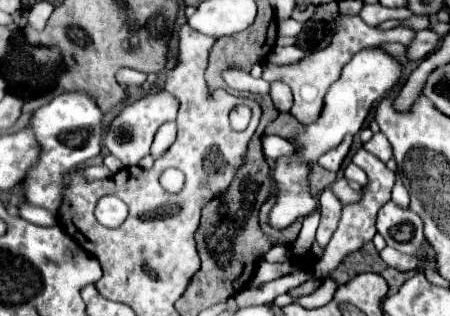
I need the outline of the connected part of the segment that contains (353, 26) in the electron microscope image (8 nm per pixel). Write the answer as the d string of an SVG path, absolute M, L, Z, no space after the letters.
M340 16L338 18L338 30L336 30L336 34L332 38L332 44L326 50L316 52L308 60L302 60L302 62L292 64L292 66L276 66L276 64L266 62L262 76L268 82L272 82L272 80L286 82L292 88L292 94L294 94L294 104L290 108L290 114L298 122L310 122L312 118L316 118L316 114L320 114L322 98L324 98L328 86L340 76L342 66L346 62L350 62L350 58L356 52L360 52L364 48L370 48L370 46L380 46L384 42L390 42L390 40L396 40L396 42L402 42L402 44L410 44L412 38L414 38L414 32L406 30L406 28L392 28L392 30L380 31L369 27L360 16L348 16L348 18Z

